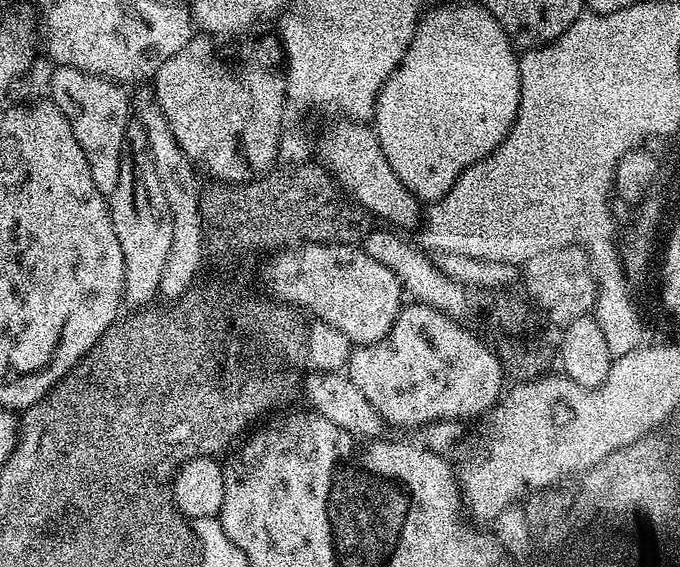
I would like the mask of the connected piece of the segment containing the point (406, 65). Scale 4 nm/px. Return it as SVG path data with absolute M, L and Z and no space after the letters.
M479 3L444 4L441 8L434 9L433 12L425 11L423 13L420 23L416 26L416 33L407 54L402 58L399 68L394 70L392 77L382 86L376 99L374 131L382 146L382 154L386 154L386 162L390 162L394 174L398 174L398 178L404 183L404 186L413 192L417 200L435 202L448 193L450 188L454 186L454 182L470 165L489 156L508 137L508 131L514 126L519 109L520 61L517 49L508 39L508 35L504 33L504 27L486 9L481 8Z

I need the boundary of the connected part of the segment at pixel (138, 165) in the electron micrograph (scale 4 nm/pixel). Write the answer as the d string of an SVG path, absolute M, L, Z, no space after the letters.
M138 122L129 123L124 135L122 166L110 207L114 234L118 234L118 246L122 246L124 259L123 307L128 310L147 308L155 301L152 299L160 296L162 270L166 270L166 258L170 258L170 246L174 242L174 222L158 170L154 170L146 130Z

